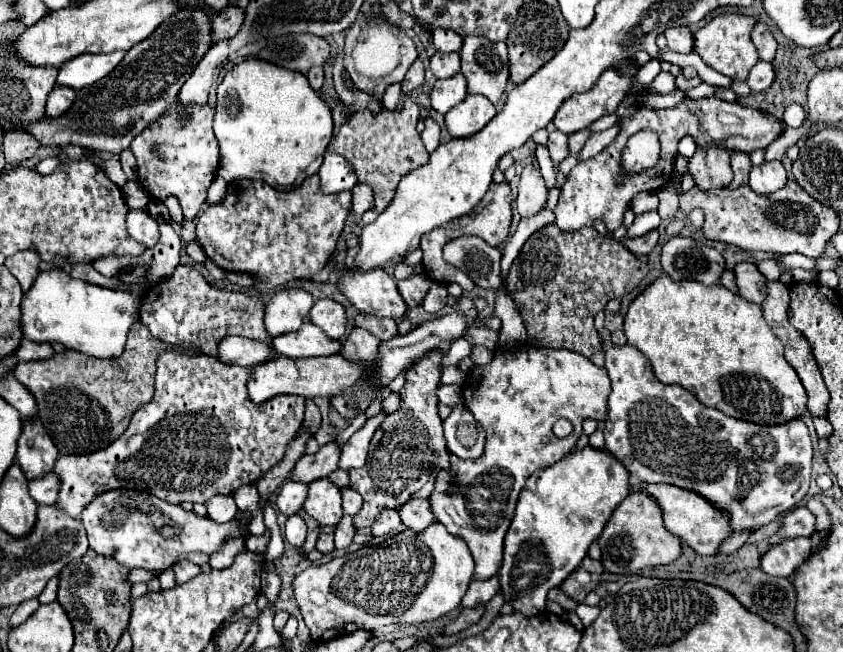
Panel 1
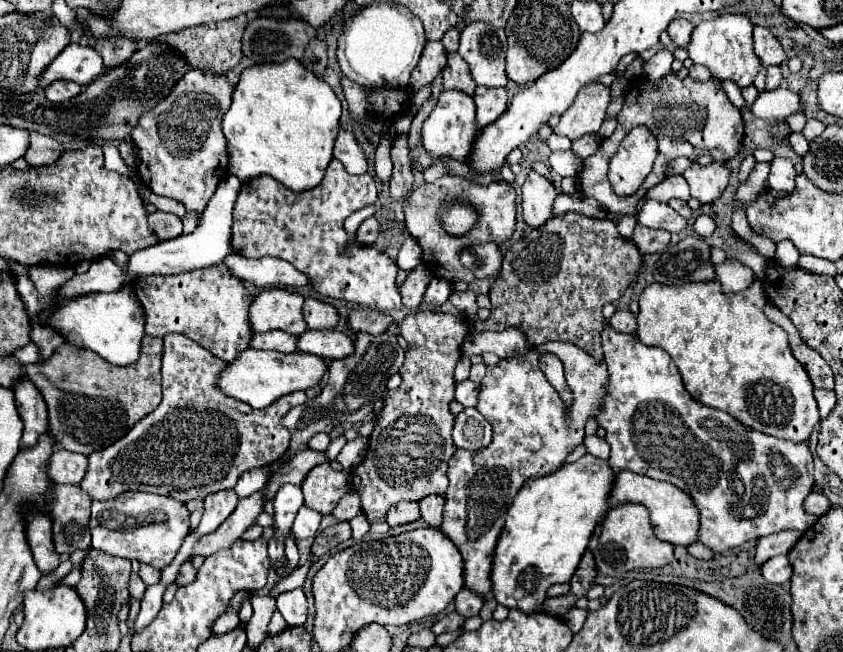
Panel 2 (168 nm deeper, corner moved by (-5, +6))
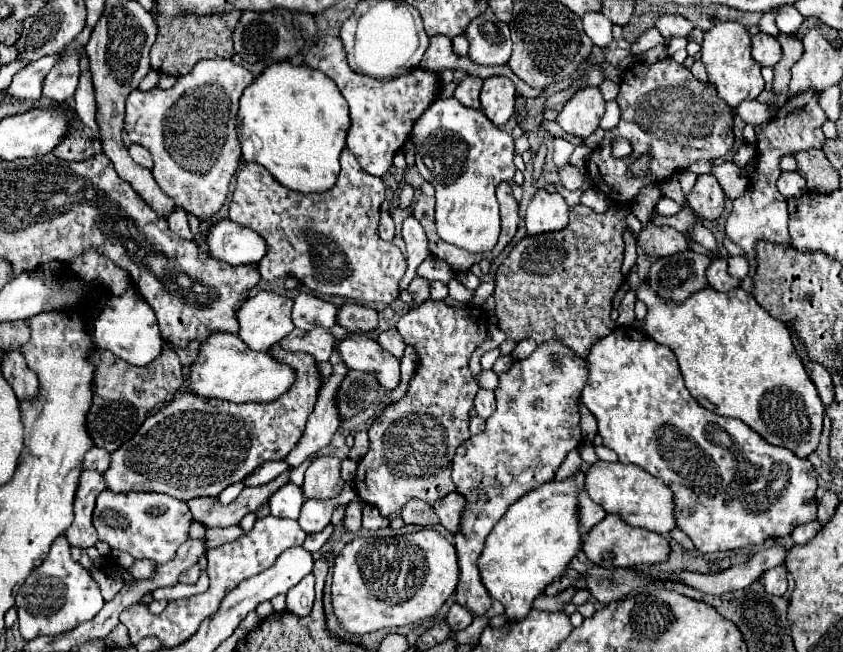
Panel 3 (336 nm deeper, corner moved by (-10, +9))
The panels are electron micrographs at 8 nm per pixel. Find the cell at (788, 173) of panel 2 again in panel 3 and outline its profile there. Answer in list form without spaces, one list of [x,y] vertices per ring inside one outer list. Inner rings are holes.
[[[783,172],[777,180],[777,188],[785,198],[799,198],[807,194],[805,178],[799,172]]]

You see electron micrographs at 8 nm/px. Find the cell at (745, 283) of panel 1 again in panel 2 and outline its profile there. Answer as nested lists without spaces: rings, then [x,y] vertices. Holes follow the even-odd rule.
[[[728,259],[722,265],[716,265],[716,275],[722,283],[722,291],[726,293],[738,293],[748,289],[754,283],[754,273],[750,267],[742,265],[740,261]]]

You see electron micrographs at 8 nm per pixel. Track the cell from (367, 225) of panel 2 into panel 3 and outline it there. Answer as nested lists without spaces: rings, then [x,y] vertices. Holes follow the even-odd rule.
[[[387,210],[381,212],[381,224],[379,224],[379,236],[383,240],[393,240],[393,234],[395,234],[395,222],[391,218],[391,214]]]

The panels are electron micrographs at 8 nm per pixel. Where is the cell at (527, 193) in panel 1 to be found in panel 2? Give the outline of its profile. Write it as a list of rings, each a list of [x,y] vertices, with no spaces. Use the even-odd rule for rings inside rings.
[[[532,169],[526,177],[526,183],[522,185],[522,213],[526,225],[530,227],[544,225],[550,219],[550,211],[556,195],[558,193],[554,185]]]

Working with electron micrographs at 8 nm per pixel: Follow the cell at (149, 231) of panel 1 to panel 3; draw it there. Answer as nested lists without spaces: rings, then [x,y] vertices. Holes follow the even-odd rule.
[[[175,210],[169,218],[167,218],[167,224],[169,224],[169,230],[179,236],[179,238],[185,238],[185,240],[193,240],[193,234],[189,230],[189,220],[187,220],[187,214],[183,210]]]

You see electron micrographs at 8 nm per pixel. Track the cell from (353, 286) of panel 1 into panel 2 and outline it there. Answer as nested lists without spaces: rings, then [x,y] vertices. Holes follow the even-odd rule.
[[[332,159],[320,185],[308,191],[290,191],[268,175],[242,183],[234,205],[232,219],[232,251],[244,257],[280,257],[310,277],[312,287],[336,299],[346,299],[378,311],[400,309],[400,293],[396,287],[398,265],[386,253],[360,243],[348,243],[342,227],[344,219],[354,211],[372,205],[378,189],[374,179],[366,175],[348,175],[338,159]]]

